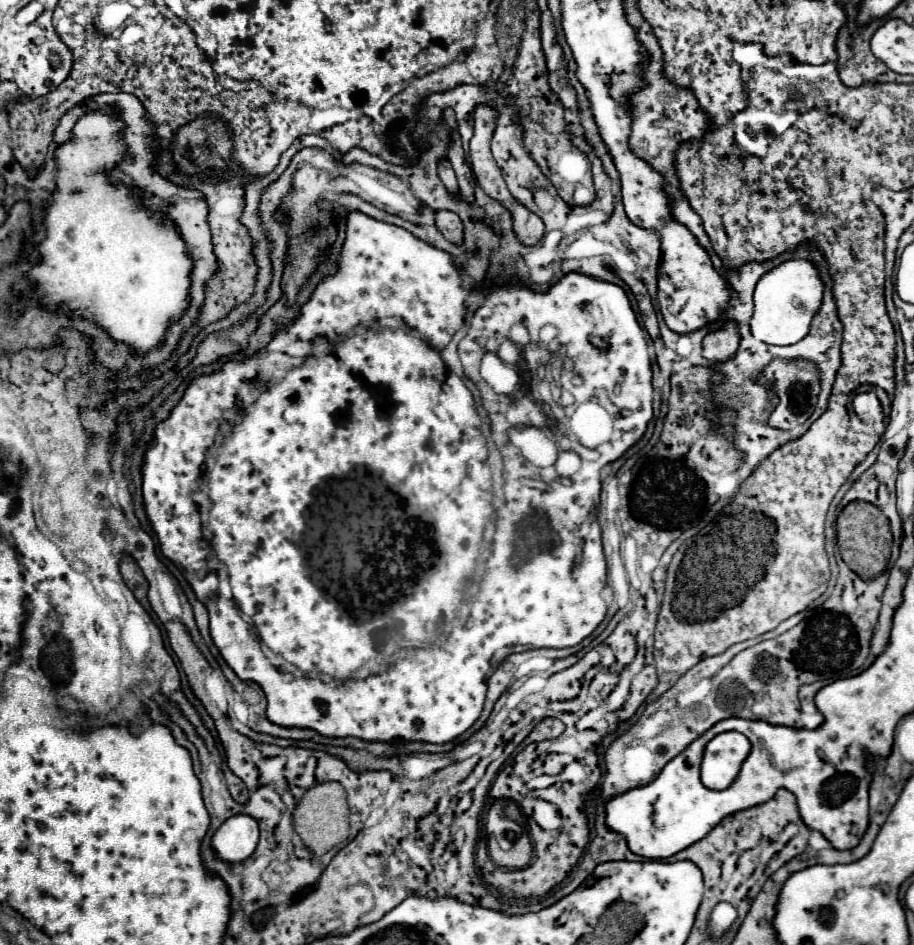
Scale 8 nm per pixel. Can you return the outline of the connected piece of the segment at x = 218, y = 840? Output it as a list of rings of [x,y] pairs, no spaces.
[[[249,815],[229,817],[213,835],[213,847],[217,855],[227,863],[245,861],[257,847],[259,825]]]

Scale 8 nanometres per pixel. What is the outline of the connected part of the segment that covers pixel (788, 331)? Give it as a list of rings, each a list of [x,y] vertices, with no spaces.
[[[803,259],[785,261],[773,271],[765,273],[757,283],[755,313],[753,313],[753,319],[757,317],[757,326],[755,321],[750,330],[763,343],[793,345],[809,333],[811,319],[817,313],[821,299],[823,299],[823,283],[819,279],[815,265]]]

